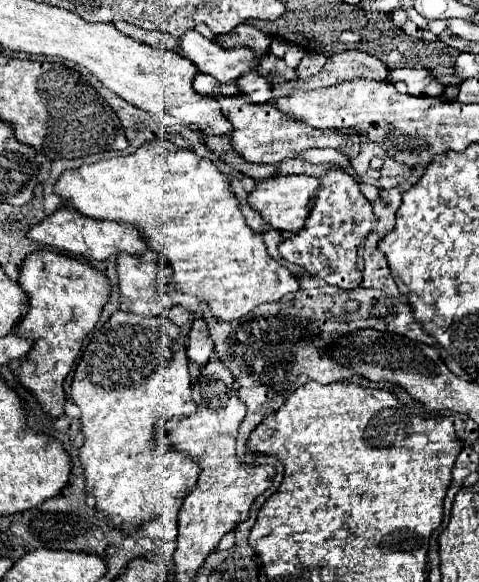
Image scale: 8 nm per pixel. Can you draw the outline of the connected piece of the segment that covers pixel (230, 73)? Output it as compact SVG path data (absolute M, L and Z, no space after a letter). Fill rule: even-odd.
M186 30L184 36L178 38L178 50L184 58L192 60L202 74L210 74L218 82L232 82L258 64L258 58L248 48L224 50L196 30Z

